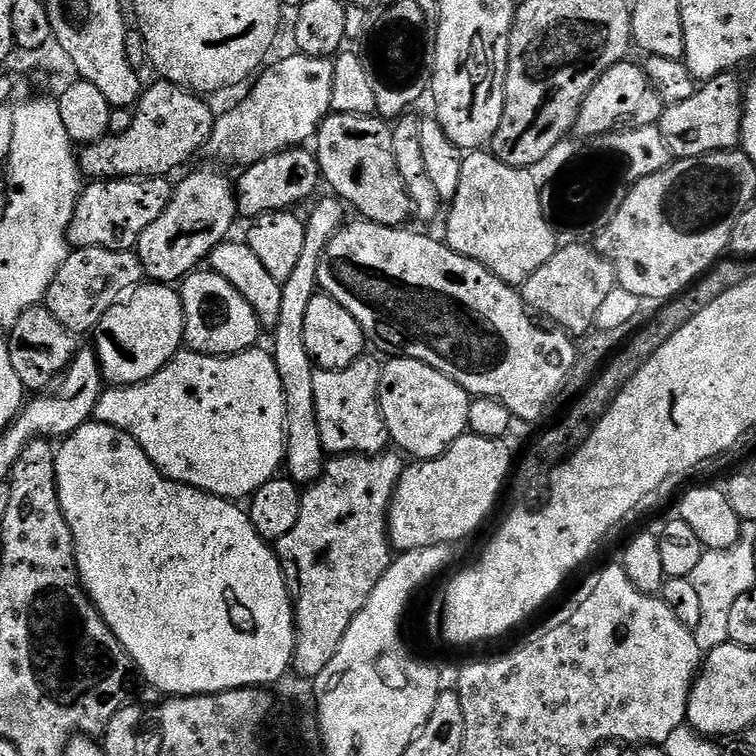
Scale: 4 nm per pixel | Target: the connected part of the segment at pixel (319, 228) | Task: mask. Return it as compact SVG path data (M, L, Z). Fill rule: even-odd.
M328 194L325 200L319 200L311 205L312 213L306 216L306 242L302 245L302 255L298 257L290 278L282 282L282 314L280 323L271 333L272 348L270 347L270 355L284 391L284 464L286 472L288 468L287 475L290 479L301 486L313 484L324 472L326 463L322 434L318 430L318 414L314 406L314 374L317 369L306 350L306 310L318 294L318 266L322 254L330 238L334 238L334 234L346 223L346 205L343 200L332 194Z

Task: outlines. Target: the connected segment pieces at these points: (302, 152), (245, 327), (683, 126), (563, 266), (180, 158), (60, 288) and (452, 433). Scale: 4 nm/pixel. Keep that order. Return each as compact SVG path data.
M304 146L270 154L265 160L247 165L241 172L244 173L240 177L237 175L234 180L236 210L241 217L248 216L247 218L255 218L267 212L287 212L295 209L295 204L308 199L311 201L317 195L316 187L321 187L322 184L315 151Z
M197 270L184 277L178 291L184 307L184 344L191 351L204 356L233 356L257 347L256 339L262 335L260 319L226 278L211 270Z
M723 72L713 80L703 81L694 98L686 102L669 104L660 115L659 129L673 157L685 160L698 158L711 152L727 152L740 142L740 127L744 117L742 80L732 72Z
M591 243L568 244L565 248L564 245L557 247L550 262L546 262L546 266L538 266L538 270L526 278L522 295L533 313L541 312L546 319L556 323L553 325L557 329L580 338L593 331L602 301L617 286L614 266Z
M157 79L157 84L152 84L143 89L140 99L134 105L130 130L126 134L111 134L100 141L98 148L95 144L86 144L79 149L78 163L81 177L89 181L97 180L138 180L149 176L171 177L175 168L180 168L196 151L203 149L208 143L212 128L216 125L216 116L207 104L207 99L201 98L197 93L181 88L179 84L171 84L169 80Z
M78 248L69 251L62 270L54 274L54 282L50 282L50 290L44 295L43 307L48 308L50 314L54 314L54 318L58 318L58 322L62 322L62 326L66 326L66 330L73 334L91 333L98 326L98 322L102 322L106 310L119 304L125 296L129 296L135 288L145 283L145 280L142 262L136 257L135 251L115 252L105 248Z
M403 358L389 361L380 369L380 409L391 443L401 453L412 455L413 461L438 458L468 432L468 391L446 378L446 374L434 370L434 366L426 366L426 362Z

